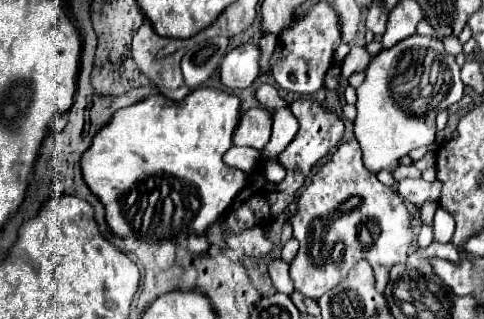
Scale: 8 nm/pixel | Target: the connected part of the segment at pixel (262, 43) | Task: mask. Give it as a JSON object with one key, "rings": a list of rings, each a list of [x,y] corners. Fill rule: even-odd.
{"rings":[[[267,38],[267,40],[259,40],[259,50],[261,50],[261,70],[263,74],[269,72],[269,60],[271,60],[271,54],[275,50],[275,38]]]}

